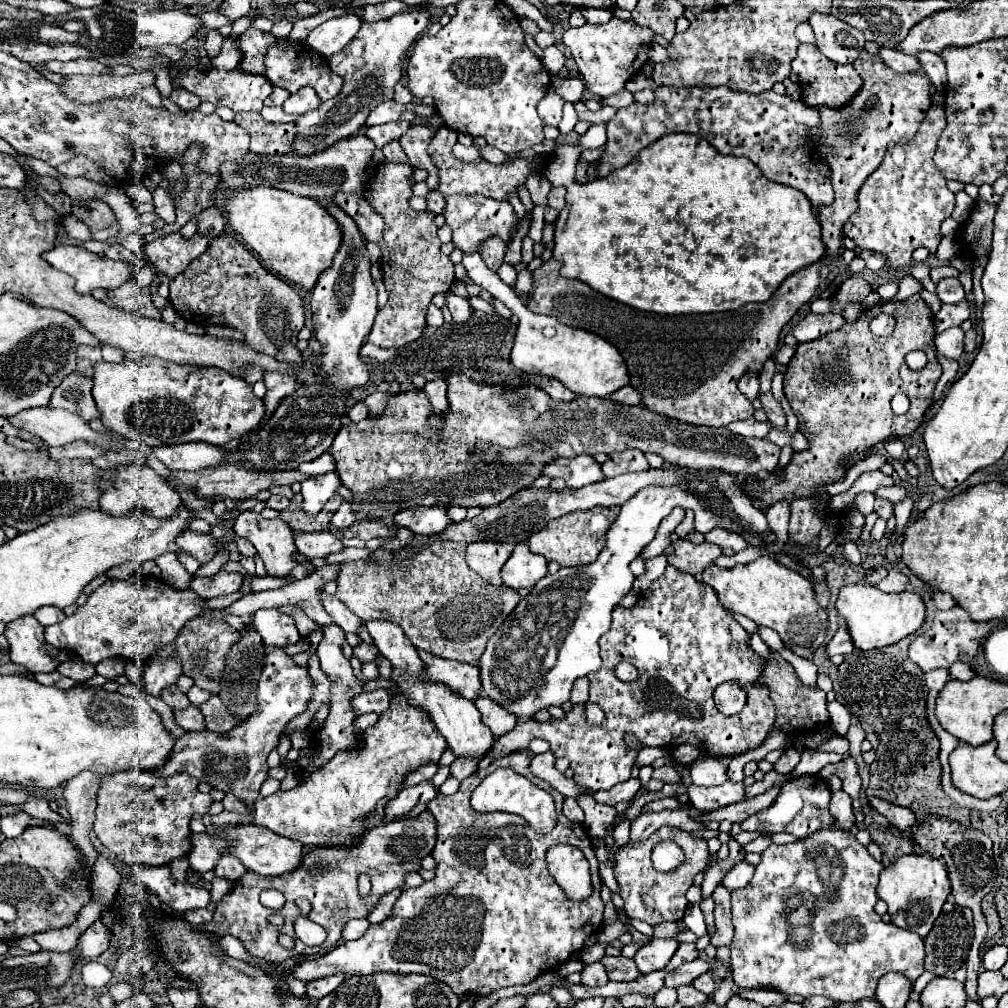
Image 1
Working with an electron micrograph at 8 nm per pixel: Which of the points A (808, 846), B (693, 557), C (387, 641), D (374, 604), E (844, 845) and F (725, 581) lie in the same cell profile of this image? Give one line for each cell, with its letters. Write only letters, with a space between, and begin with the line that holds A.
A E
B
C
D
F

